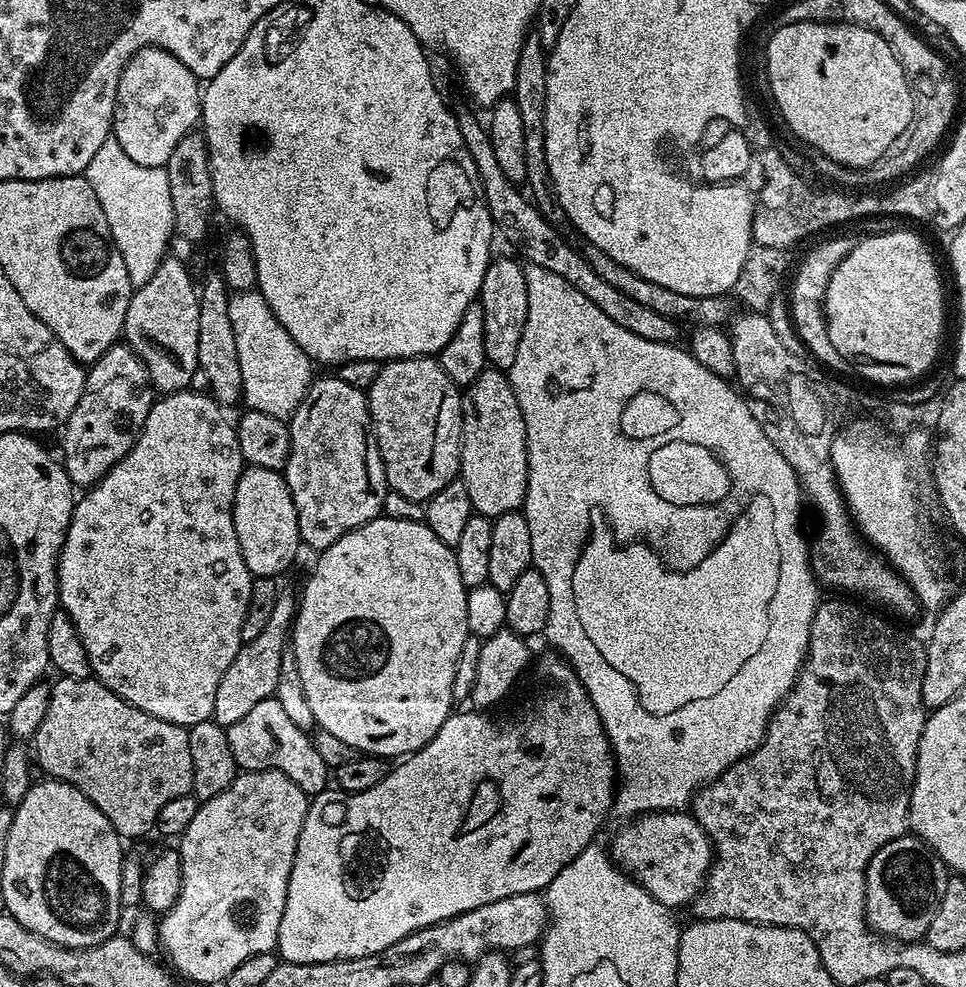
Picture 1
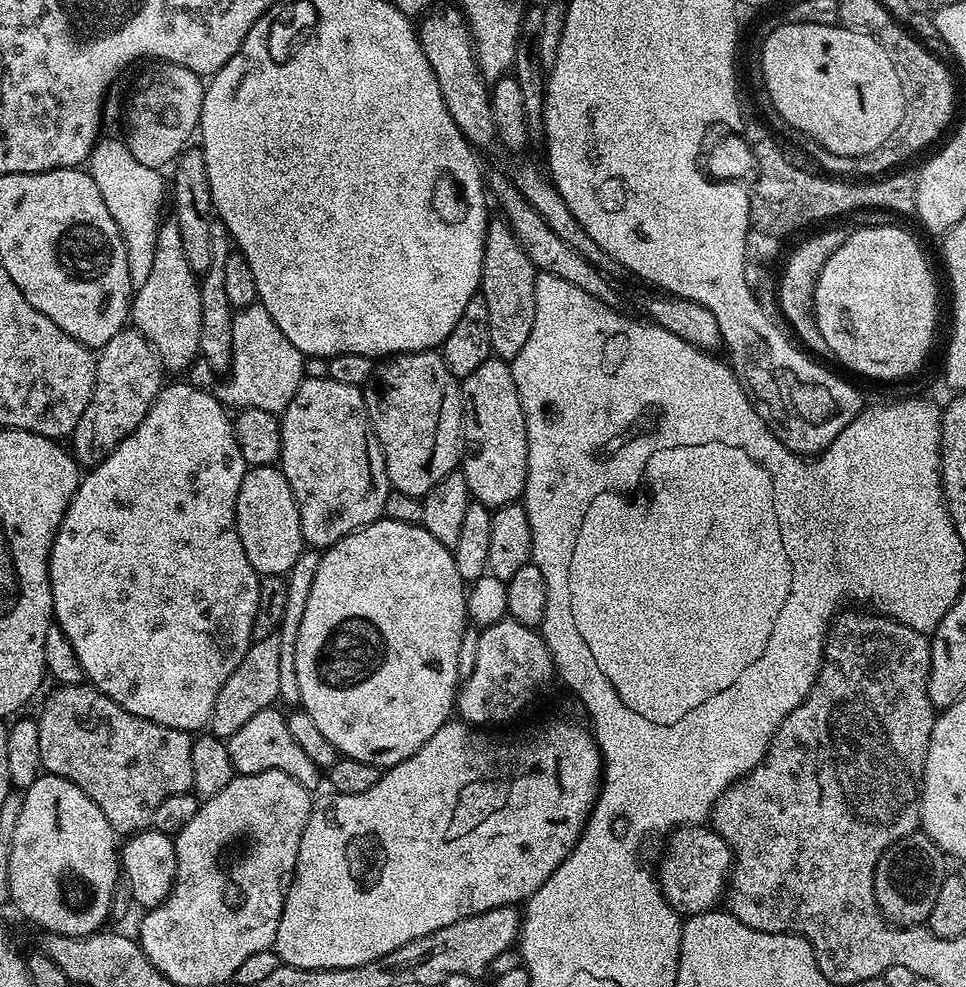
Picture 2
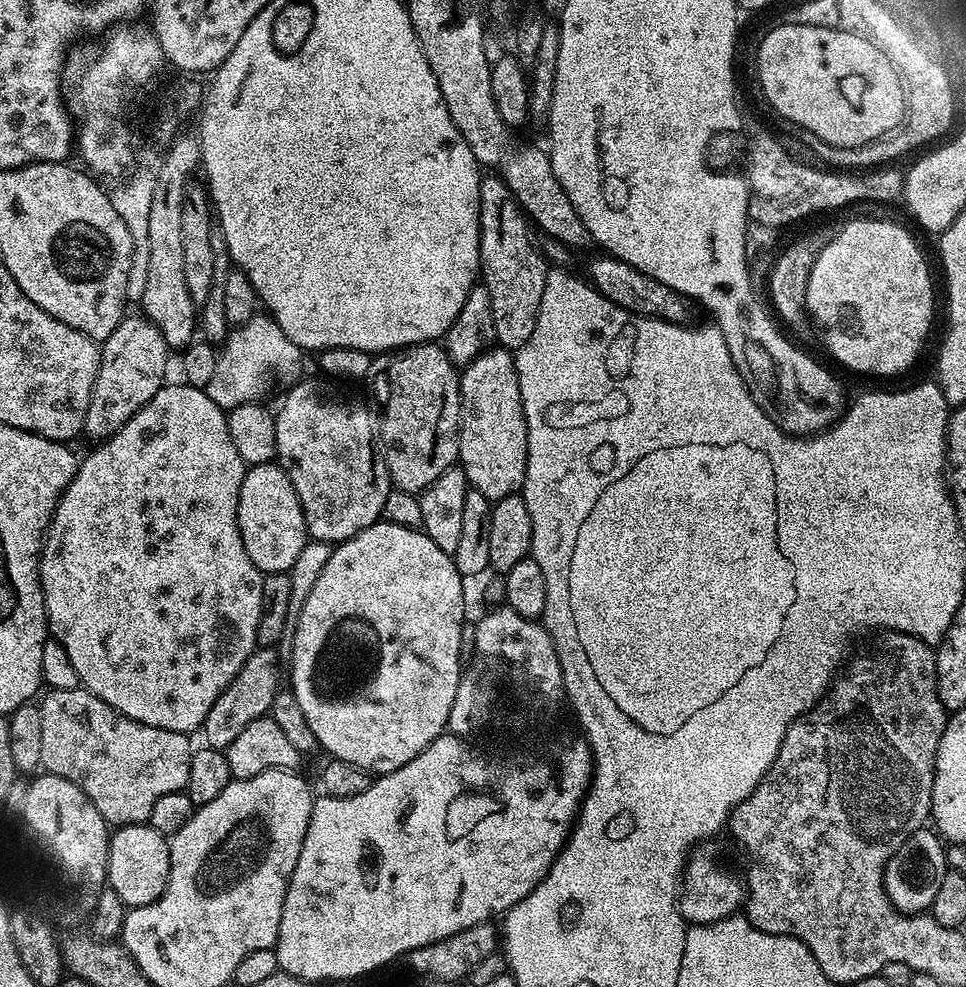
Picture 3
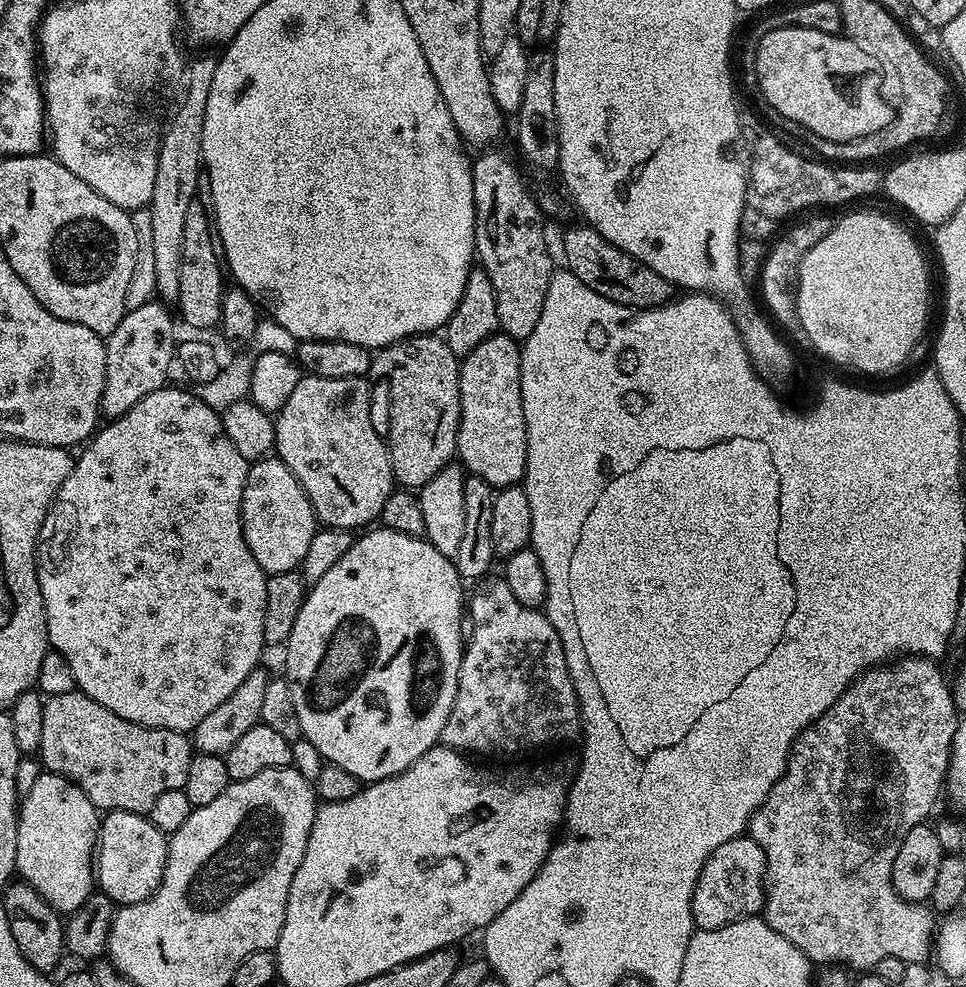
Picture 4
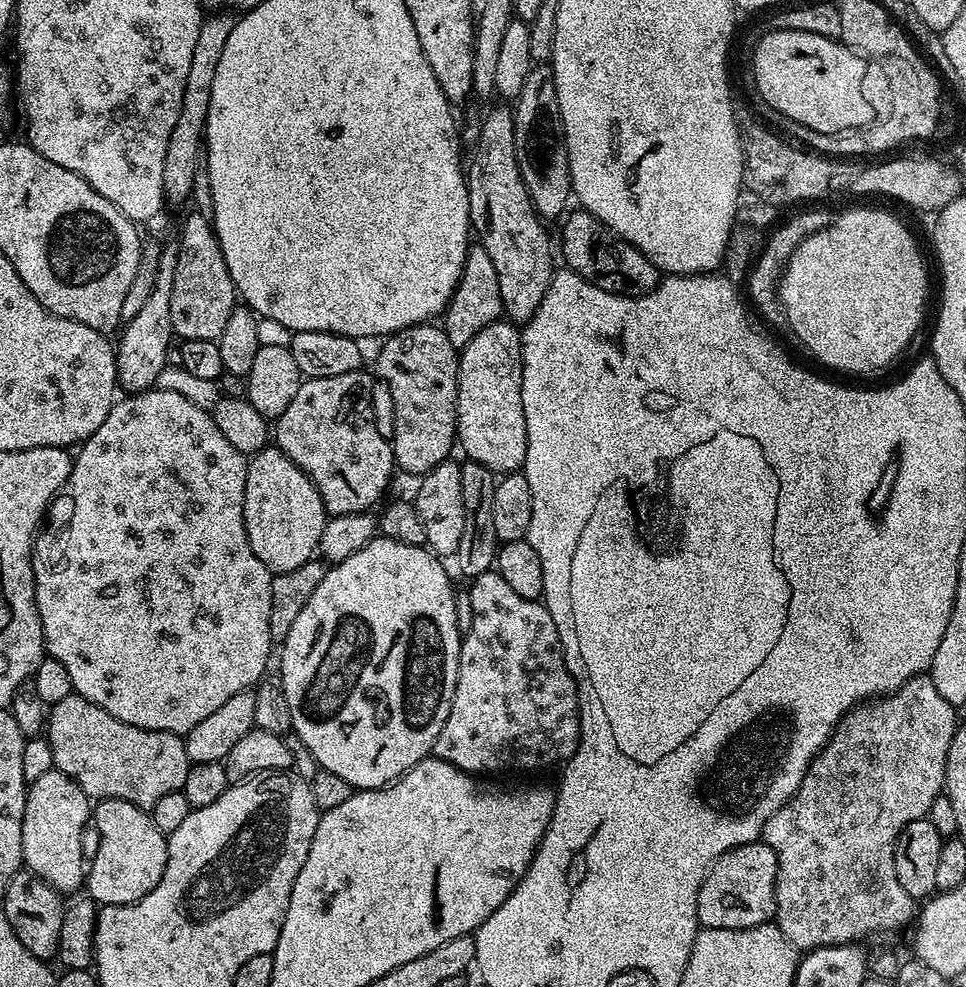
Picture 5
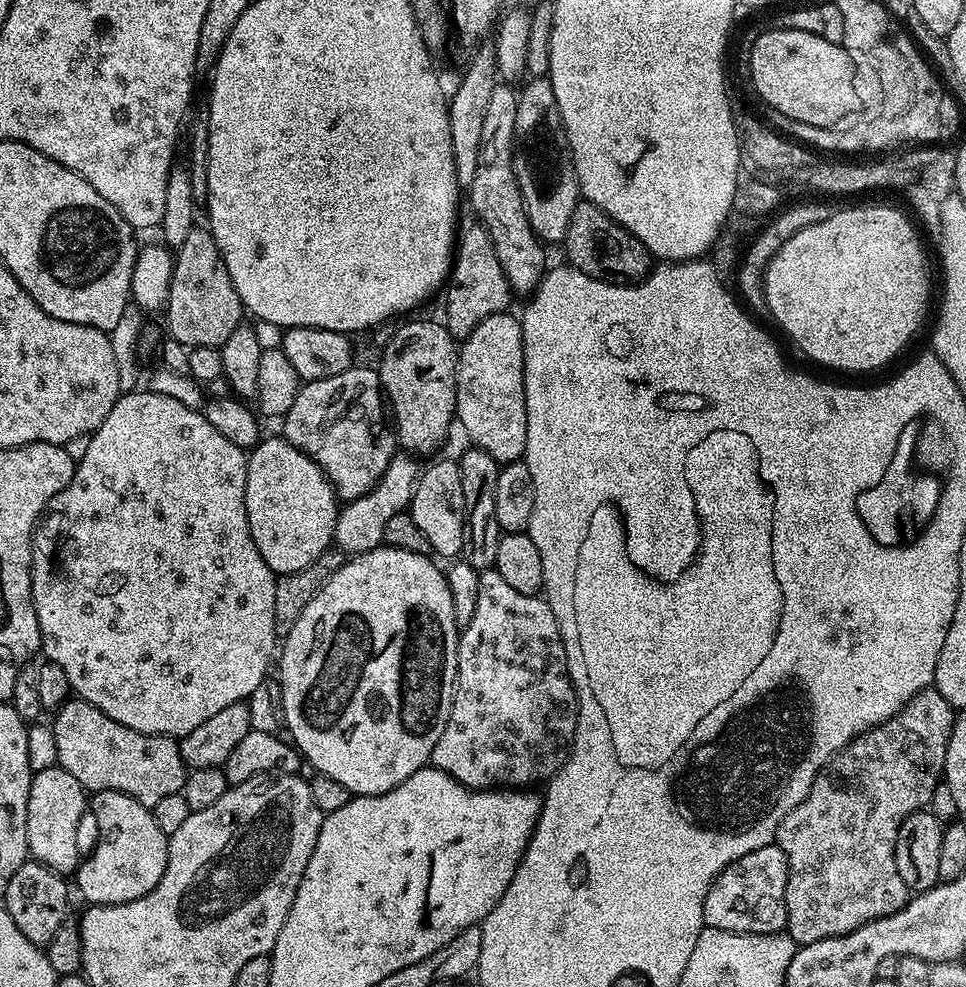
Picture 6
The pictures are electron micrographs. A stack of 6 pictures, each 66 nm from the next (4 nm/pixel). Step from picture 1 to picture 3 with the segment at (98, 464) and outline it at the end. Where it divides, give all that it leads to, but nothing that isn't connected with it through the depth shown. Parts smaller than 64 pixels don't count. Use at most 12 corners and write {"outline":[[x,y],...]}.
{"outline":[[143,314],[100,344],[83,435],[103,442],[164,387],[169,346]]}

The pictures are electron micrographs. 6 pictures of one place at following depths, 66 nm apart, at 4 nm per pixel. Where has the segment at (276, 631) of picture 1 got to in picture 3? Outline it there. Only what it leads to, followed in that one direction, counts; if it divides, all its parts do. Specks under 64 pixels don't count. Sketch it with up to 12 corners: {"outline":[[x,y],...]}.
{"outline":[[257,647],[218,694],[203,743],[227,750],[269,715],[282,688],[277,649]]}

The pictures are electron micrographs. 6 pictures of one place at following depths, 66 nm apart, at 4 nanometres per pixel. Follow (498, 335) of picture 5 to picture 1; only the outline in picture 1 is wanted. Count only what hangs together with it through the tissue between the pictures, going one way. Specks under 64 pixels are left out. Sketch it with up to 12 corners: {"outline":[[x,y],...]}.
{"outline":[[507,371],[460,397],[473,513],[523,509],[528,447]]}

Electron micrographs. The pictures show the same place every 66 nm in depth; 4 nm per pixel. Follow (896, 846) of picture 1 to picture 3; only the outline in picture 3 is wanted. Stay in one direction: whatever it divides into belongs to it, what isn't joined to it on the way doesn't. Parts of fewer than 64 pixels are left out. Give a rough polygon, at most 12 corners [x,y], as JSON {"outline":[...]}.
{"outline":[[931,827],[886,862],[884,889],[899,912],[931,909],[950,870]]}

